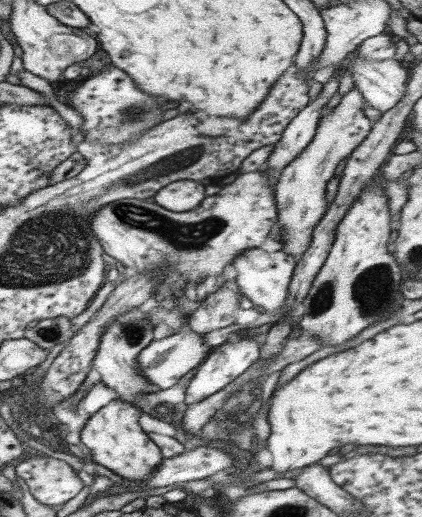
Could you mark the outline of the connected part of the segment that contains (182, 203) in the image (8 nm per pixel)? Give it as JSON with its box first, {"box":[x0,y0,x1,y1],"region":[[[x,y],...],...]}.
{"box":[152,180,204,212],"region":[[[192,180],[167,183],[152,196],[156,205],[173,212],[190,211],[204,198],[204,186]]]}

